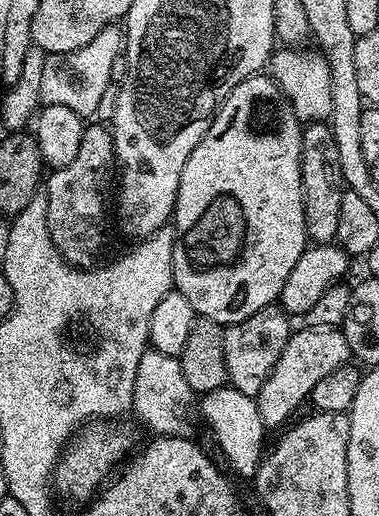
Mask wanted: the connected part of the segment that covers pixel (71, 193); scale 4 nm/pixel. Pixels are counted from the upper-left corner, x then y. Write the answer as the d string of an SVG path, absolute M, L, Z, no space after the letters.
M85 124L84 134L78 143L78 156L65 169L53 169L47 174L42 188L46 191L46 219L50 239L60 248L60 254L70 265L92 267L97 264L96 256L104 245L104 225L100 220L104 217L104 208L109 208L110 198L114 193L114 178L117 176L116 148L112 142L112 131L107 124Z

